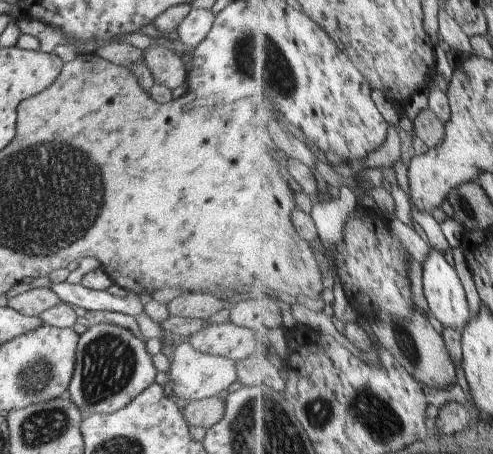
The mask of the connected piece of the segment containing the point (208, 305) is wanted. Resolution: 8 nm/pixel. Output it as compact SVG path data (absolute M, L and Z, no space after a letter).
M180 293L172 298L166 308L168 316L207 319L222 308L222 300L209 293Z

